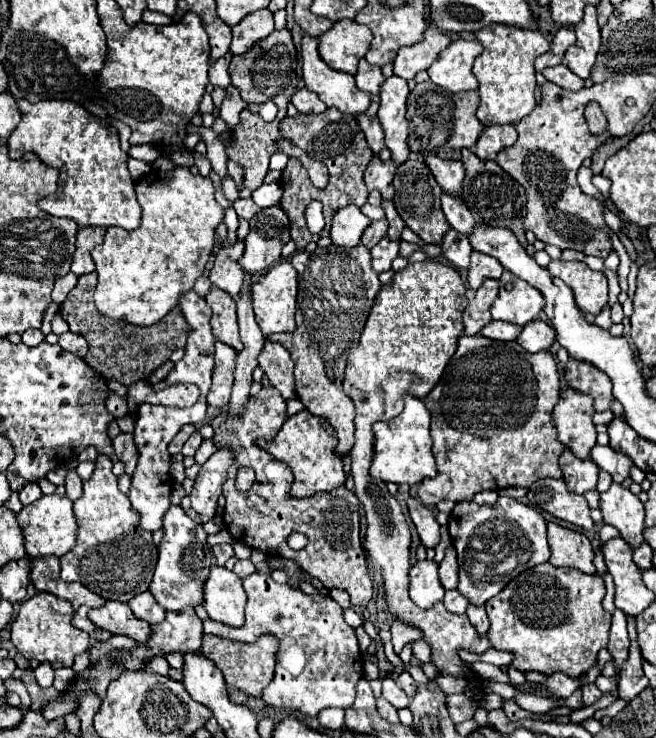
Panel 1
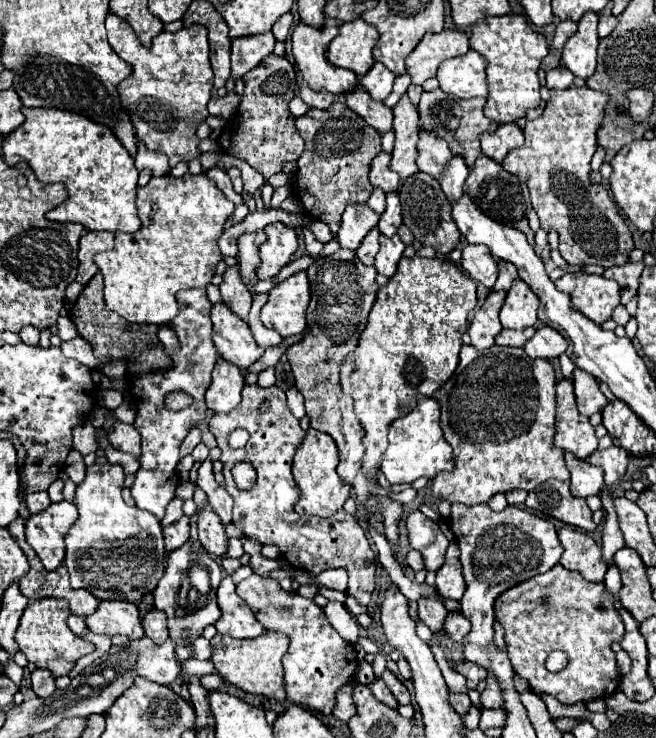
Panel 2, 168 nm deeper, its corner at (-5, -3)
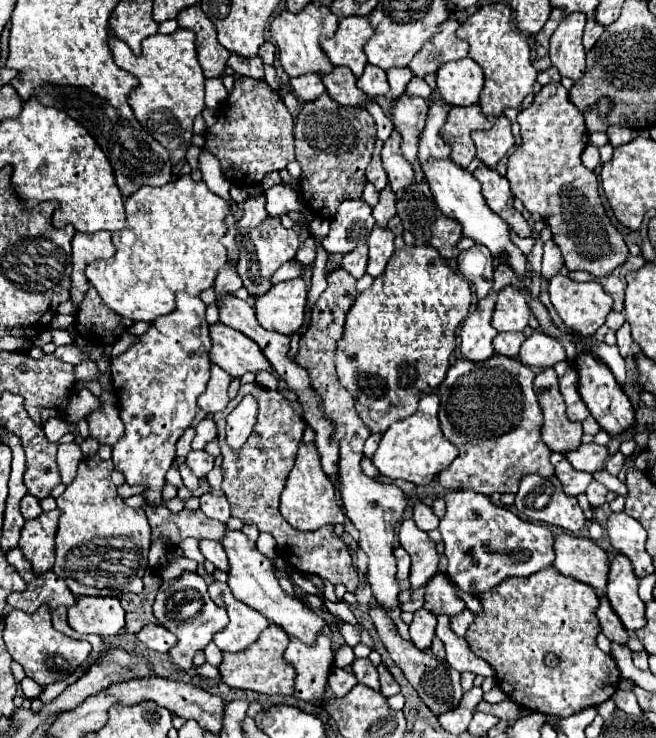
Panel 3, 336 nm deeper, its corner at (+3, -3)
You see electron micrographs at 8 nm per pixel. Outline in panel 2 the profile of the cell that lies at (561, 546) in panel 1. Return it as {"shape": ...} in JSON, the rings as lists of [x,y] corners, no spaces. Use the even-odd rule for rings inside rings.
{"shape":[[[562,528],[558,536],[564,546],[560,564],[568,570],[580,572],[590,582],[604,582],[606,562],[602,560],[600,546],[590,536],[574,528]]]}

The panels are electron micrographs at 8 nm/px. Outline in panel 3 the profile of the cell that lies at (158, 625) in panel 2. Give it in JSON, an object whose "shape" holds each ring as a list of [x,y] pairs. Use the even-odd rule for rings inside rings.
{"shape":[[[150,624],[150,626],[144,626],[138,634],[138,640],[144,642],[150,650],[156,650],[156,652],[168,652],[174,644],[176,644],[176,636],[168,634],[168,630],[160,624]]]}

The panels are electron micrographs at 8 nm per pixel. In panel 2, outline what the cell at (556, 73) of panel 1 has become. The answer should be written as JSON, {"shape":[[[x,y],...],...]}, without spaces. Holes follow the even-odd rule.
{"shape":[[[558,66],[546,74],[546,86],[550,90],[552,88],[568,88],[568,86],[572,86],[572,80],[574,80],[574,74],[568,72],[566,66]]]}

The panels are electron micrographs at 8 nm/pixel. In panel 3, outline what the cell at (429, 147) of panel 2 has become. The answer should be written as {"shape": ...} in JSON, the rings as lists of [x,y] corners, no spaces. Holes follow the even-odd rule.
{"shape":[[[402,94],[392,110],[392,122],[402,136],[402,154],[410,164],[418,162],[420,130],[428,118],[428,104],[424,98],[408,98]]]}

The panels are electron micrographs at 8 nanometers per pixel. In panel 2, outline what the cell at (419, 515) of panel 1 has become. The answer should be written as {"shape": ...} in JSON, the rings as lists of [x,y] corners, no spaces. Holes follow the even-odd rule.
{"shape":[[[414,510],[408,520],[408,540],[414,550],[418,550],[424,558],[424,568],[428,572],[436,572],[444,564],[448,538],[442,534],[440,526],[432,520],[428,520],[420,510]]]}

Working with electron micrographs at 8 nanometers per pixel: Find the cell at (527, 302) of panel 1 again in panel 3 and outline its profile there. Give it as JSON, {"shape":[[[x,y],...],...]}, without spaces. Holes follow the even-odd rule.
{"shape":[[[506,286],[498,292],[496,312],[492,316],[492,326],[498,332],[524,330],[530,320],[530,308],[516,286]]]}

